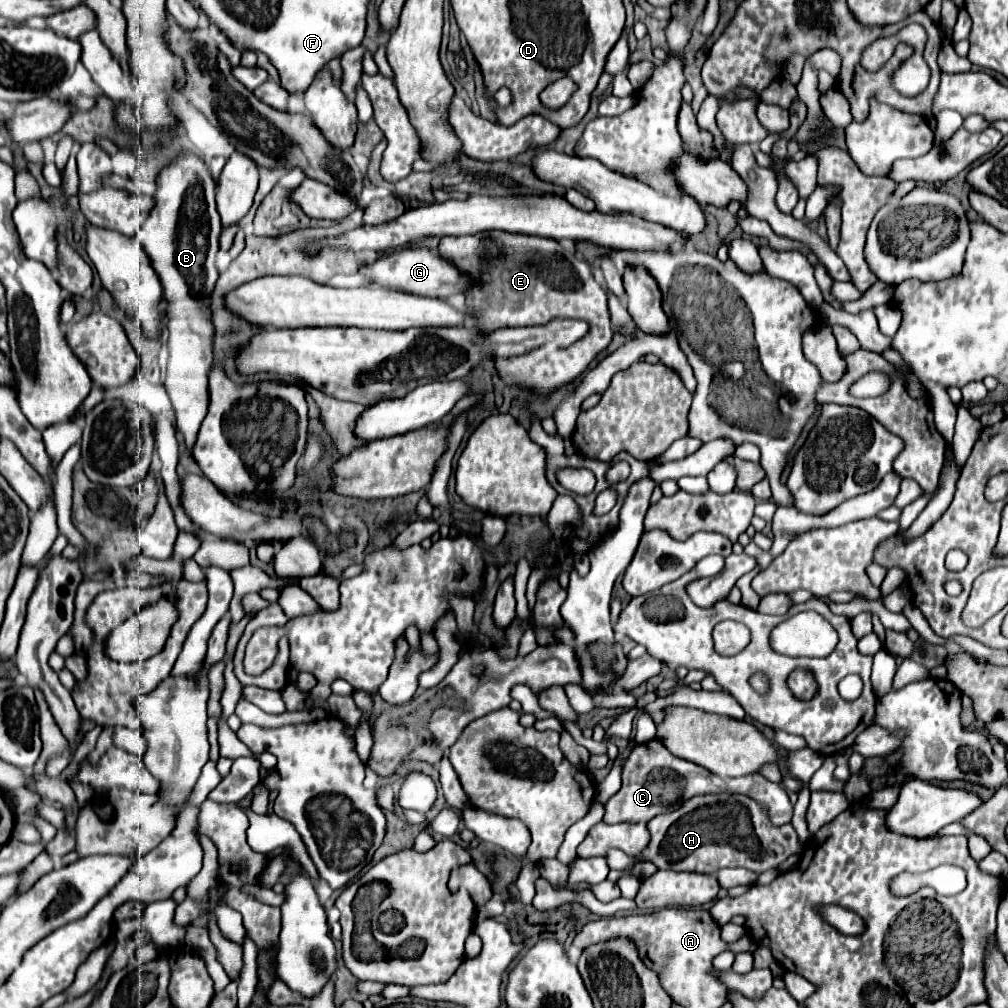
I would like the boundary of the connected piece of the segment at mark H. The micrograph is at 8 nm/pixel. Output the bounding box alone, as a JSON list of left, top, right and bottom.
[639,794,803,874]

